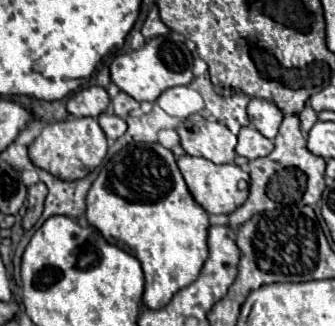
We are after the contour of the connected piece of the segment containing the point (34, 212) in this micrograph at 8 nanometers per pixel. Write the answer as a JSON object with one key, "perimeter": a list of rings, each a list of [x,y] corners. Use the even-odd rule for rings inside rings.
{"perimeter":[[[36,183],[36,185],[28,187],[28,209],[26,209],[26,215],[22,217],[22,229],[24,231],[32,229],[34,223],[40,219],[46,193],[48,193],[48,189],[44,187],[44,183]]]}

